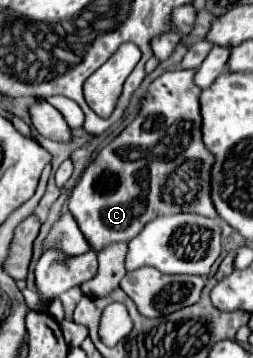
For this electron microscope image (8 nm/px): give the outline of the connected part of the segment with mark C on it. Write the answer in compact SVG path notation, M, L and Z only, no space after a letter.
M175 69L175 71L167 71L163 75L159 75L151 85L149 85L149 91L143 99L143 107L139 111L139 115L111 141L107 143L103 149L97 151L95 159L87 165L85 173L81 175L81 179L77 181L77 185L73 187L71 191L71 197L69 197L69 211L73 213L79 229L83 231L83 235L87 235L87 241L91 243L91 247L95 251L103 249L105 245L111 245L111 243L127 243L131 241L131 237L135 237L135 233L139 233L139 229L143 229L143 225L147 225L147 221L151 221L155 215L163 215L163 213L199 213L199 215L205 215L205 217L217 217L215 213L215 207L211 207L211 197L207 193L209 189L209 169L213 165L213 159L211 159L211 153L207 153L207 149L203 149L203 141L201 141L201 117L199 117L199 93L201 89L193 83L193 73L195 71L185 71L185 69Z

